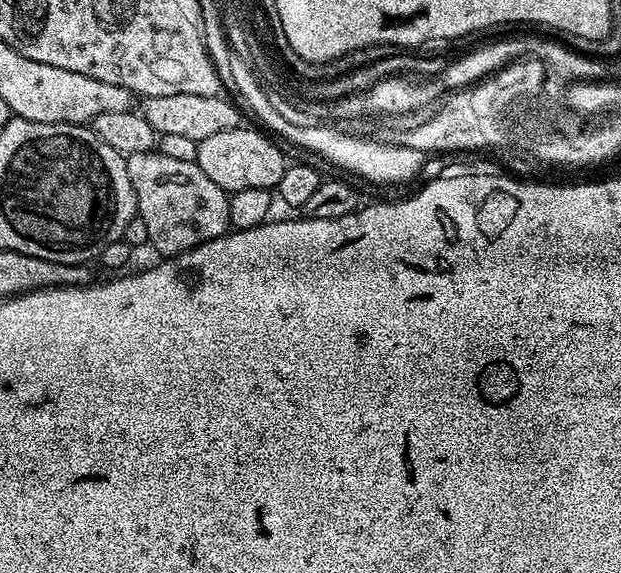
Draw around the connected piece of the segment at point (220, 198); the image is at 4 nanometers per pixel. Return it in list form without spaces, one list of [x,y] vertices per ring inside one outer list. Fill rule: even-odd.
[[[162,152],[129,154],[126,161],[130,184],[136,193],[138,217],[146,224],[151,248],[156,249],[160,256],[183,254],[185,250],[192,250],[198,244],[206,244],[229,233],[229,195],[218,188],[214,180],[207,178],[195,162],[170,160],[170,156]],[[174,174],[200,176],[196,178],[196,182],[192,182],[192,186],[188,186],[188,178],[184,178],[184,186],[180,186],[180,182],[172,178]]]

